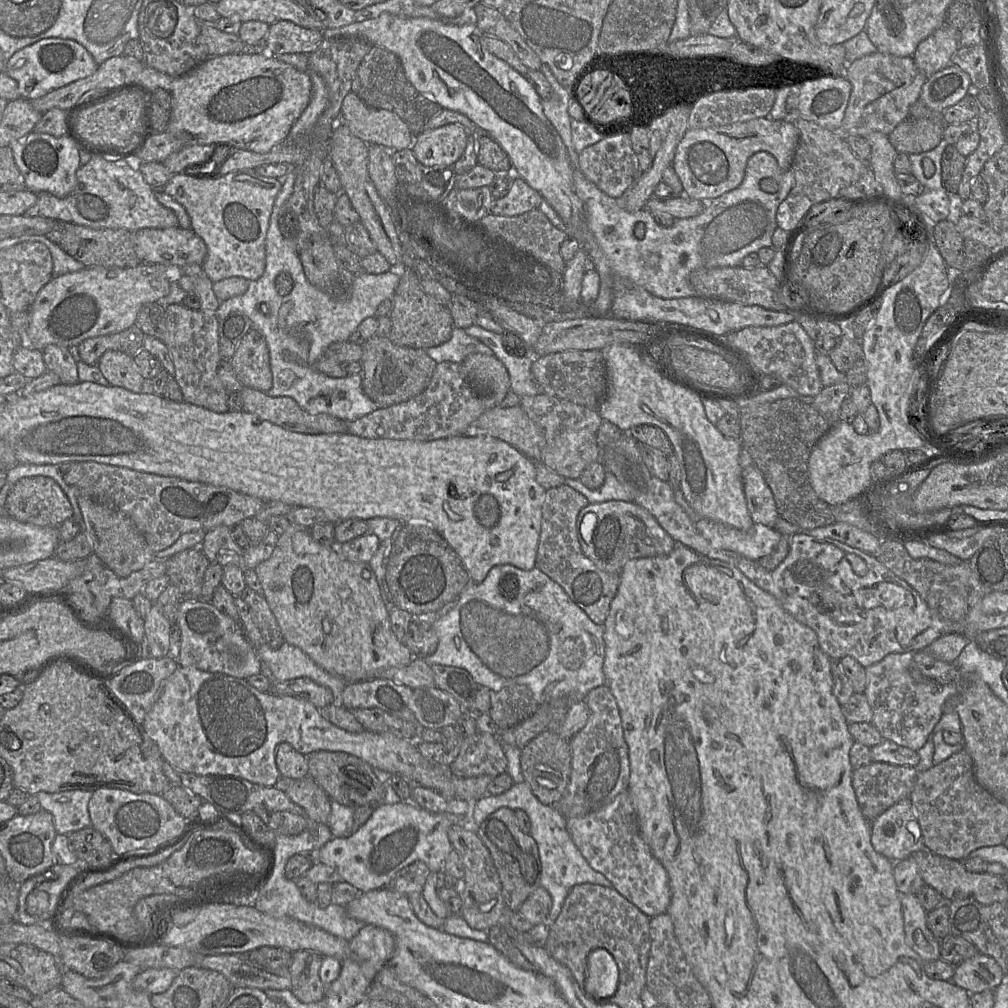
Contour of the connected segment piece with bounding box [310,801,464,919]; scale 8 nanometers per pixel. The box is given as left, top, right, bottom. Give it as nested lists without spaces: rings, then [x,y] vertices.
[[[413,801],[395,804],[381,803],[368,821],[348,837],[332,838],[318,850],[310,853],[314,862],[333,867],[342,881],[355,887],[360,893],[388,887],[402,868],[416,862],[424,862],[431,870],[421,891],[432,911],[440,918],[450,915],[446,902],[442,901],[435,886],[436,875],[453,847],[448,830],[453,825],[464,824],[464,815],[444,811],[432,813]]]

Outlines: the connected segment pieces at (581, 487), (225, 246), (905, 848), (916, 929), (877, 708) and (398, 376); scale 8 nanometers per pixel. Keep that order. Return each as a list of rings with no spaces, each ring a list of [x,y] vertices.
[[[610,471],[605,472],[605,480],[597,489],[586,487],[579,478],[565,478],[564,483],[583,494],[590,503],[609,500],[631,501],[631,495]]]
[[[250,168],[218,178],[174,174],[162,189],[186,209],[191,230],[205,242],[207,254],[201,266],[214,283],[230,277],[256,280],[263,275],[265,239],[281,186],[276,178],[262,176]]]
[[[910,798],[897,802],[871,822],[871,843],[876,852],[894,863],[925,849]]]
[[[901,894],[901,910],[906,944],[923,961],[940,959],[939,942],[926,924],[927,911],[916,895]]]
[[[891,653],[866,667],[867,686],[863,693],[872,709],[871,723],[883,740],[892,740],[898,745],[918,751],[941,719],[945,702],[958,694],[958,684],[941,684],[928,678],[914,679],[910,673],[914,653]]]
[[[374,335],[363,345],[362,389],[378,407],[399,404],[421,394],[429,385],[437,363],[425,349],[398,346],[388,337]]]

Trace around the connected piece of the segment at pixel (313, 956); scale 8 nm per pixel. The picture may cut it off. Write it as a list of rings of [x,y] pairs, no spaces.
[[[301,950],[293,953],[289,964],[291,990],[304,1003],[322,1001],[326,995],[326,986],[319,977],[319,969],[324,960],[320,953]]]

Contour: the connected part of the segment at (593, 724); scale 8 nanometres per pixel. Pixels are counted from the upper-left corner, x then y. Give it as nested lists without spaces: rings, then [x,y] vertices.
[[[608,685],[593,688],[585,697],[589,708],[586,725],[569,741],[572,769],[561,799],[551,806],[566,819],[582,817],[609,805],[630,784],[629,748],[625,741],[620,710]]]

